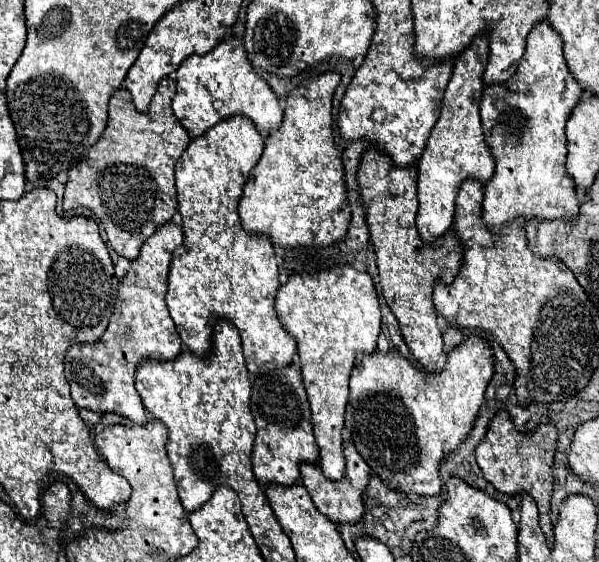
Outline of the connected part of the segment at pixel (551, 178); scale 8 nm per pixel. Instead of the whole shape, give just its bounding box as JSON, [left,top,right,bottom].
[481,21,583,233]

